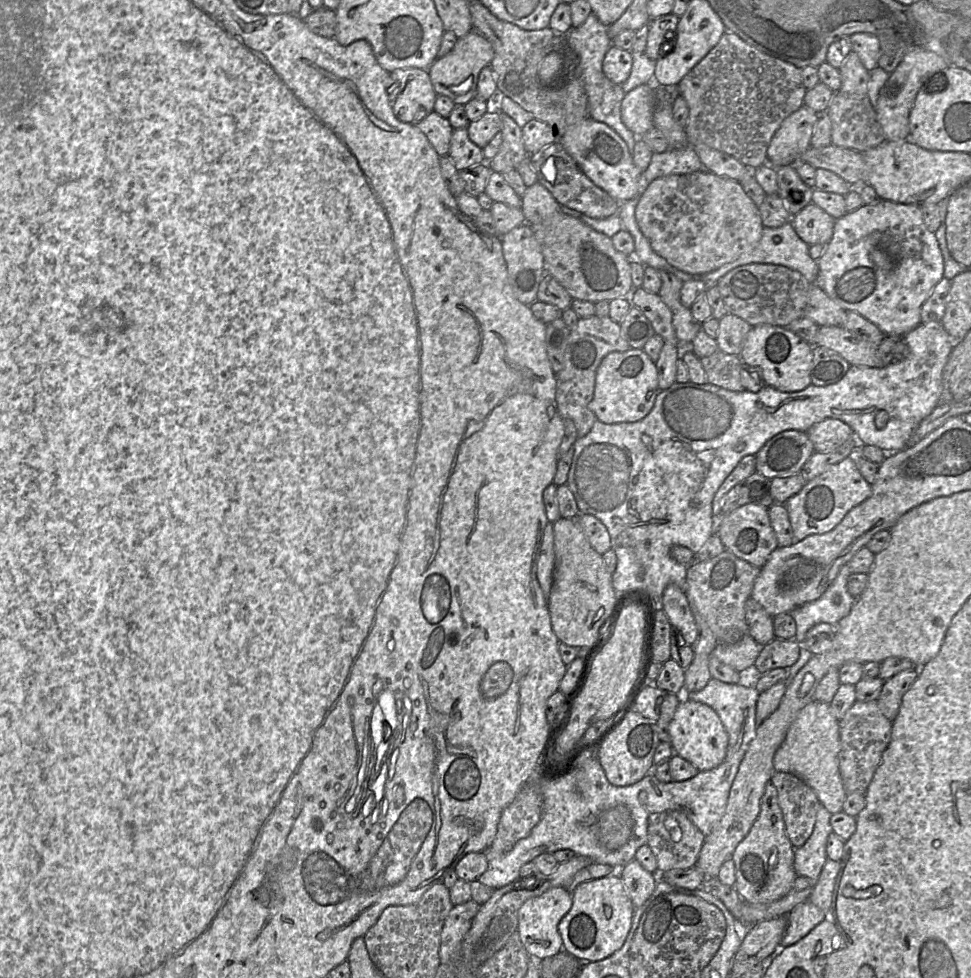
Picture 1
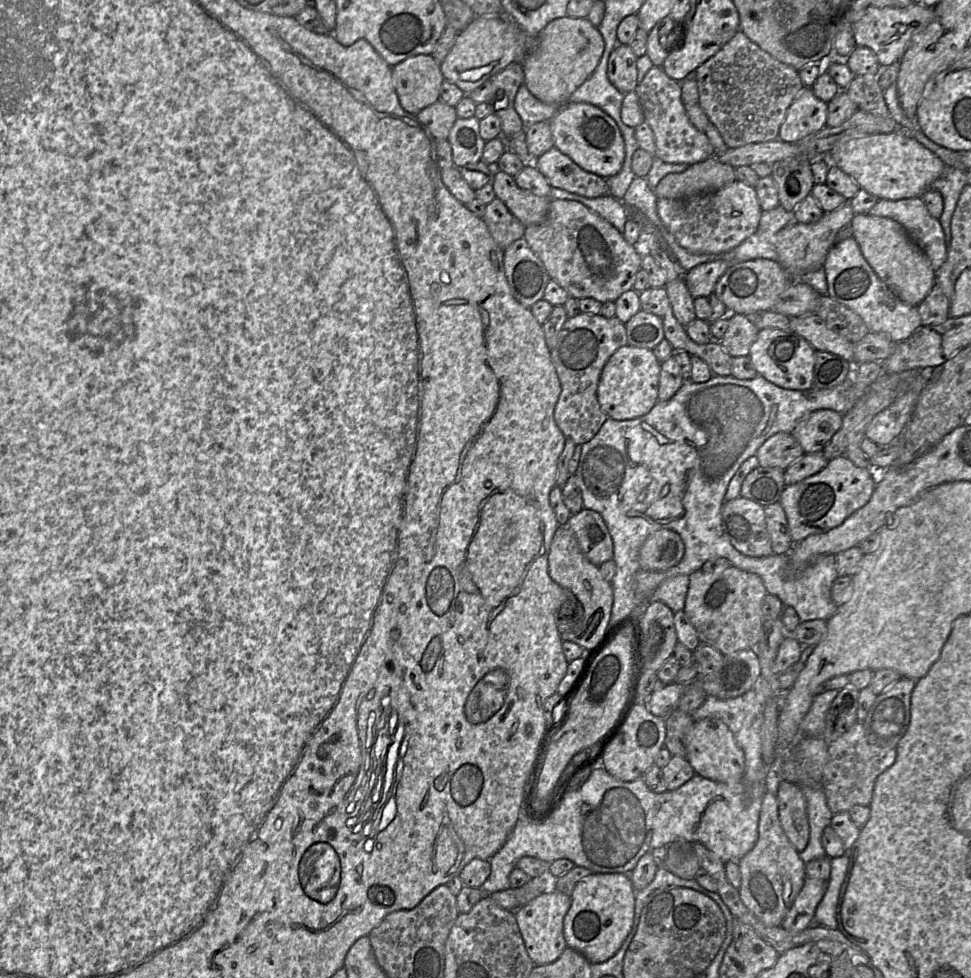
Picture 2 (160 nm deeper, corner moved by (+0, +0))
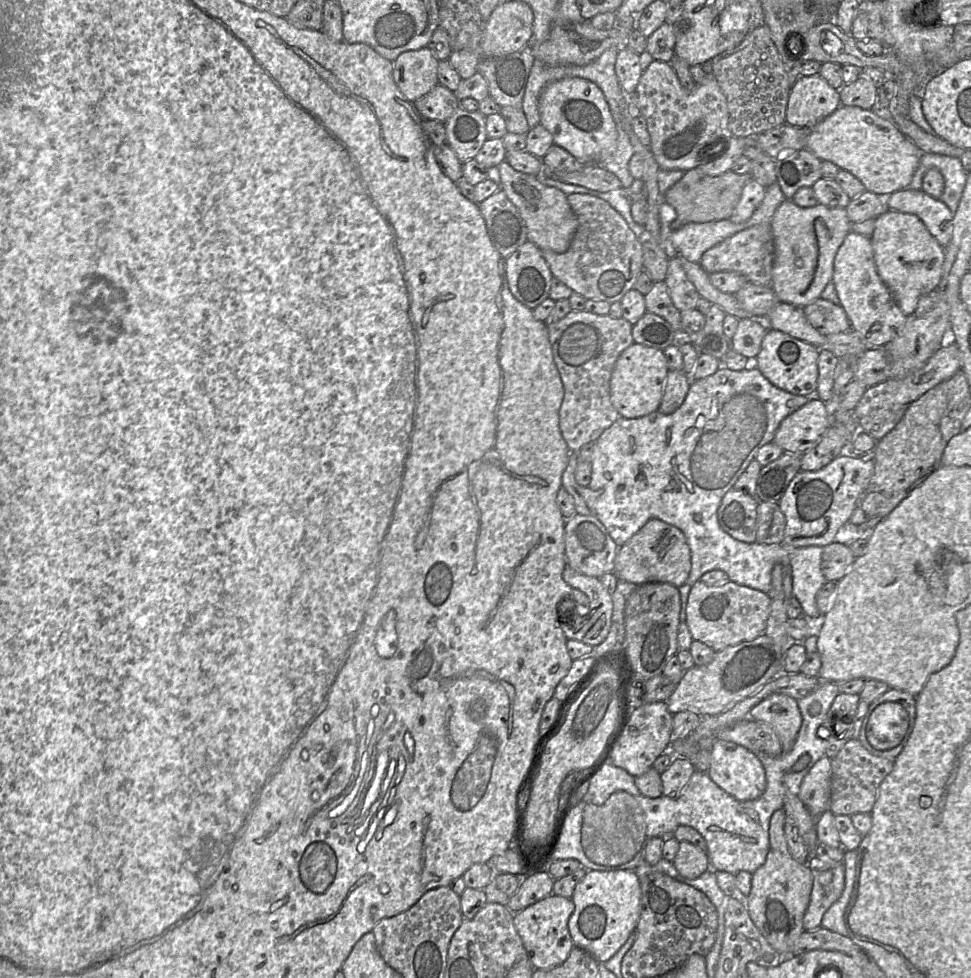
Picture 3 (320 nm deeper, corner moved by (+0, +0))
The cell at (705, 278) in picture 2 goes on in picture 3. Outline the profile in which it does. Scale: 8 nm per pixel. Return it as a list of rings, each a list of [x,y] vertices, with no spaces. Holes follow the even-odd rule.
[[[763,223],[739,231],[708,249],[703,253],[699,264],[708,274],[737,272],[755,285],[771,286],[774,258],[775,247],[771,223]]]

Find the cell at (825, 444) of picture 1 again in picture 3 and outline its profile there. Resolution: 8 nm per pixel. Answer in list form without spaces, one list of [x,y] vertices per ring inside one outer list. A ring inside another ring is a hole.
[[[818,397],[787,416],[779,425],[774,441],[784,453],[803,454],[817,445],[827,429],[832,426],[828,404]]]

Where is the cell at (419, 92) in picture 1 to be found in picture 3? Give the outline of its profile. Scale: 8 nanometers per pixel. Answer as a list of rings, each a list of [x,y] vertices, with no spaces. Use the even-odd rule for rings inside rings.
[[[428,47],[401,53],[393,61],[393,79],[411,102],[419,100],[438,84],[439,60]]]

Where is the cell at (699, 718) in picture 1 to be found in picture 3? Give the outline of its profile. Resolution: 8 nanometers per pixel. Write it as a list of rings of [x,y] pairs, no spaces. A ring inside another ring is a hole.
[[[717,739],[710,754],[708,775],[738,801],[759,798],[766,789],[762,763],[754,753],[734,742]]]

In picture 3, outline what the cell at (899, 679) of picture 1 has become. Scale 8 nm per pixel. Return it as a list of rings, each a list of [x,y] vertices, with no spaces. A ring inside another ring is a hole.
[[[889,688],[870,703],[860,728],[862,745],[871,754],[894,761],[907,743],[916,720],[916,697],[908,692]]]

